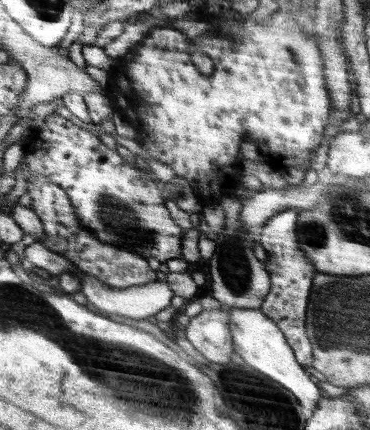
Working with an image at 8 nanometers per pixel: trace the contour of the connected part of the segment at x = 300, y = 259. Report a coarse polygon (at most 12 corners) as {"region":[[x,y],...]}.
{"region":[[297,208],[259,230],[270,291],[260,310],[311,366],[305,308],[315,267],[300,249]]}

